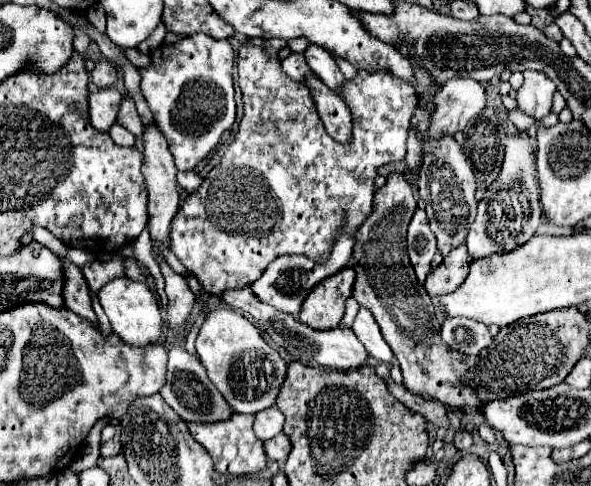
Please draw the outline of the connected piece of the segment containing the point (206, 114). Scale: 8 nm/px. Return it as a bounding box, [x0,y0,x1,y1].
[141,34,235,170]

